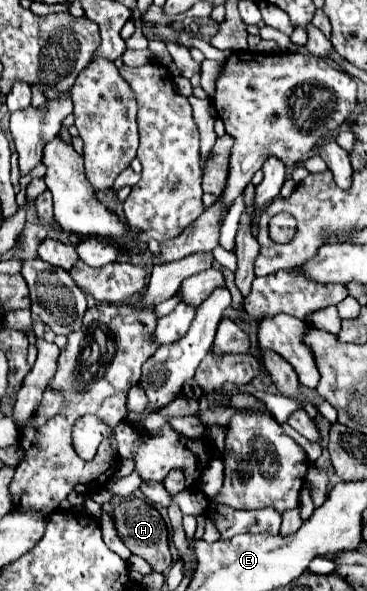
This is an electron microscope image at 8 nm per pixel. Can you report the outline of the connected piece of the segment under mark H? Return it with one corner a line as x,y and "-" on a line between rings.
128,497
122,499
120,505
116,505
116,509
112,511
114,517
114,525
118,527
118,533
124,541
124,545
138,557
146,559
154,571
166,571
172,565
172,555
168,549
168,531
164,525
164,519
160,517
160,513
144,499
140,497

